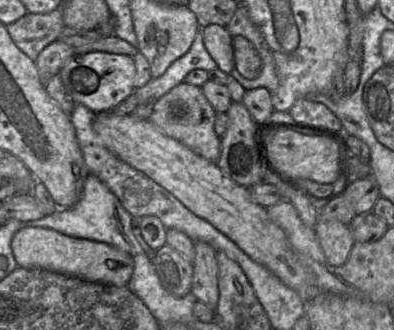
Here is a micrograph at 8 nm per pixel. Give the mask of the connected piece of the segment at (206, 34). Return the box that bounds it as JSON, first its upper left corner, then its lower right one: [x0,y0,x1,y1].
[202,24,234,74]

